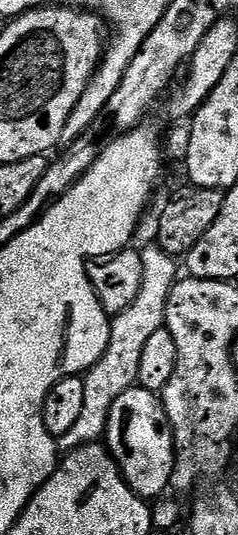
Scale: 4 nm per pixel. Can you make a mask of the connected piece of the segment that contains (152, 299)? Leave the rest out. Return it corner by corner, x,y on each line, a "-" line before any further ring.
158,245
142,248
140,255
142,257
141,292
137,293
137,298
132,305
112,318
109,345
97,365
86,372
83,379
85,400
80,420
69,429
67,434
56,438
56,447
60,454
76,451
77,448
100,442
104,438
113,401
138,382
141,354
145,349
145,343
149,341
152,333
157,333
157,329
161,329
167,322
169,293
180,278
180,264
175,257
165,253

